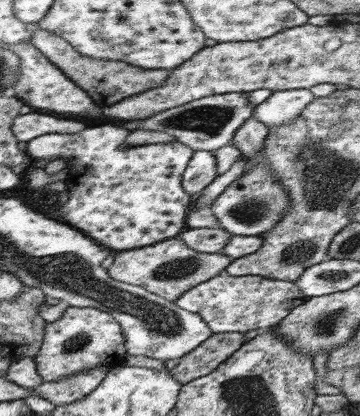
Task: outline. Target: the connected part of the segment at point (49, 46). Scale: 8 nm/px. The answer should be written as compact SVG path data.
M36 30L31 35L31 44L47 56L47 61L52 63L64 76L83 89L92 99L102 101L104 105L112 105L124 97L128 97L147 89L158 87L166 77L170 77L172 70L146 70L133 67L120 61L104 61L105 59L91 58L77 52L67 41L60 36L44 30Z

